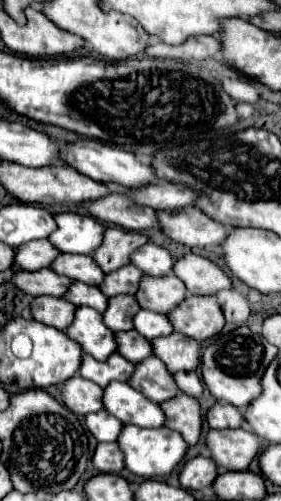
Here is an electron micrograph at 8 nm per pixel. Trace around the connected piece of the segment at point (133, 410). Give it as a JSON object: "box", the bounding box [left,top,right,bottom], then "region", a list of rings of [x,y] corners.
{"box":[103,382,165,428],"region":[[[127,382],[109,384],[103,394],[103,404],[105,410],[117,416],[123,424],[135,424],[141,428],[161,428],[165,424],[161,406]]]}

